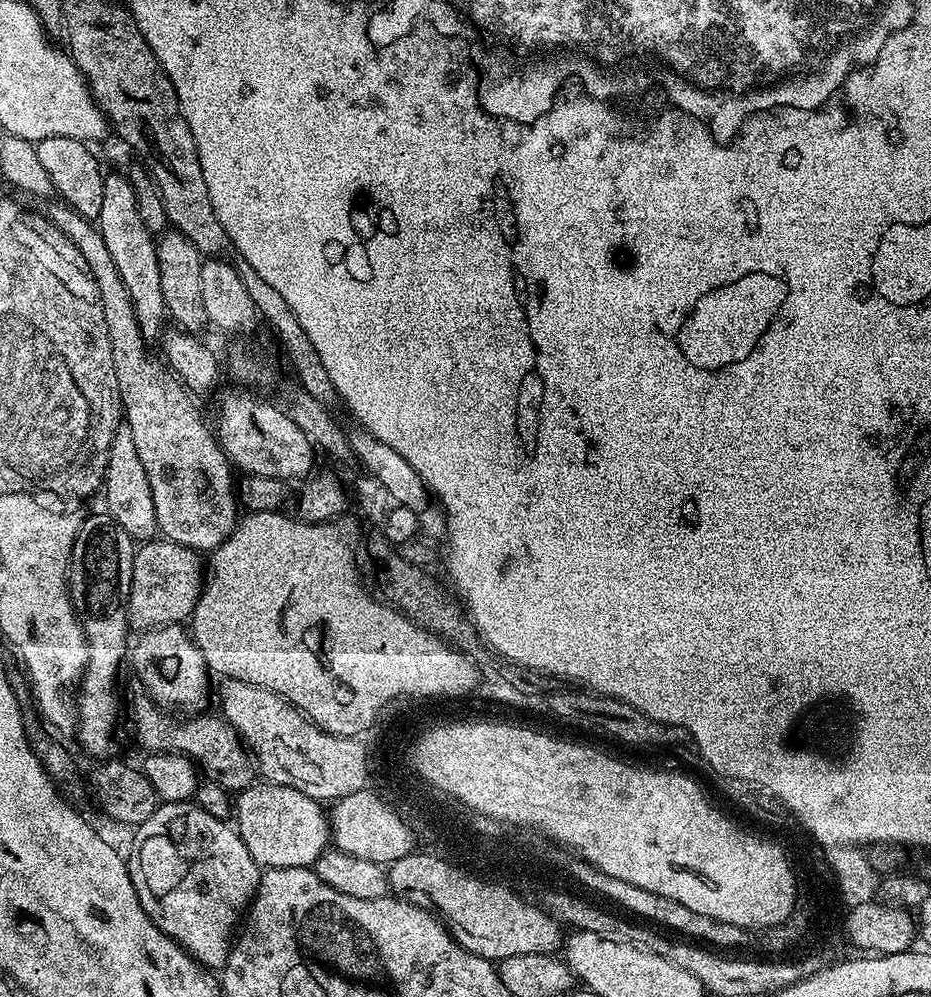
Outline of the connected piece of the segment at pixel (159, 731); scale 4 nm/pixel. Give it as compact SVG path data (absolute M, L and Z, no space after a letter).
M139 695L132 700L132 732L136 735L137 742L148 748L144 750L149 753L177 752L180 756L187 756L207 783L222 786L230 794L250 787L257 779L257 769L244 741L227 720L219 715L200 716L204 714L181 718L162 710L151 696Z

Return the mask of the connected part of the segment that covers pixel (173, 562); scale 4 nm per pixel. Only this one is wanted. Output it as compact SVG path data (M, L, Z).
M153 538L141 543L134 554L134 570L130 574L130 594L128 595L128 627L137 633L151 632L154 628L163 628L169 624L177 623L176 616L191 617L192 607L200 597L202 581L206 576L206 568L202 563L201 553L195 548L187 548L181 544L175 544L173 540Z

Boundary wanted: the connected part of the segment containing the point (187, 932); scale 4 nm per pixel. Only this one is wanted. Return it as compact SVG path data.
M193 801L160 804L150 818L136 829L134 846L128 854L128 872L142 908L163 933L176 940L200 964L210 970L223 969L235 934L260 885L261 867L250 857L235 827L207 814Z

